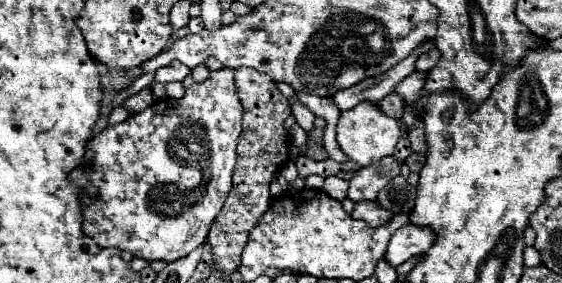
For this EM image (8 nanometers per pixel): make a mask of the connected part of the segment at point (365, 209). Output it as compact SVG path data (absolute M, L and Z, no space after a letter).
M362 201L362 203L358 203L354 207L352 217L354 219L362 219L362 221L366 221L372 227L380 227L392 217L392 213L386 211L384 207L380 207L378 201Z

